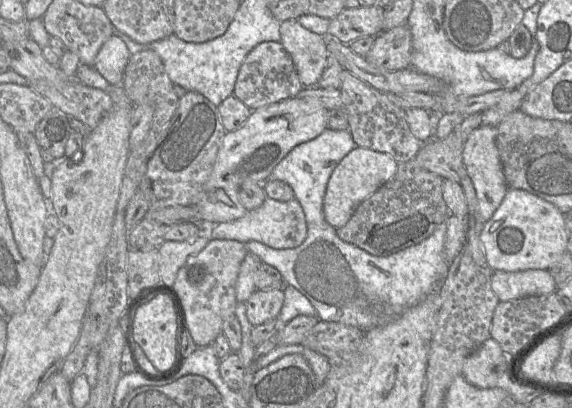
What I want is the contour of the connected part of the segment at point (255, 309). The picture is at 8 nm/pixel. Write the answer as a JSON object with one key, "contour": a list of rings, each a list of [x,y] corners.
{"contour":[[[256,290],[245,302],[246,315],[253,327],[277,319],[284,303],[284,290]]]}

